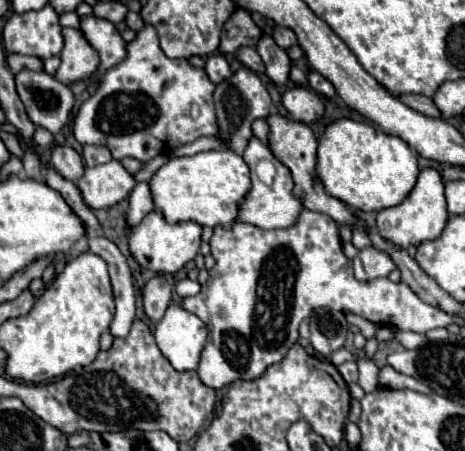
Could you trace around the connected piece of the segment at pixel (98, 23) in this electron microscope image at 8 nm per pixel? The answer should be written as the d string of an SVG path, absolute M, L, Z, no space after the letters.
M83 16L81 30L87 42L97 50L101 64L92 76L69 85L74 95L81 94L94 79L97 78L97 81L100 81L111 66L117 66L127 56L127 42L117 32L115 24L95 16Z

